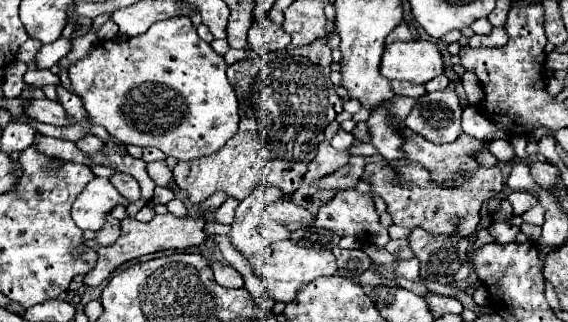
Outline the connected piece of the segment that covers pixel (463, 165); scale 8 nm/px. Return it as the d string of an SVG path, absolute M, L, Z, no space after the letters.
M406 129L404 135L408 137L404 145L406 157L422 163L436 183L448 183L452 175L478 167L478 163L474 161L474 153L484 147L482 141L476 141L468 135L460 135L456 143L448 145L428 143L424 137L412 133L410 129Z

